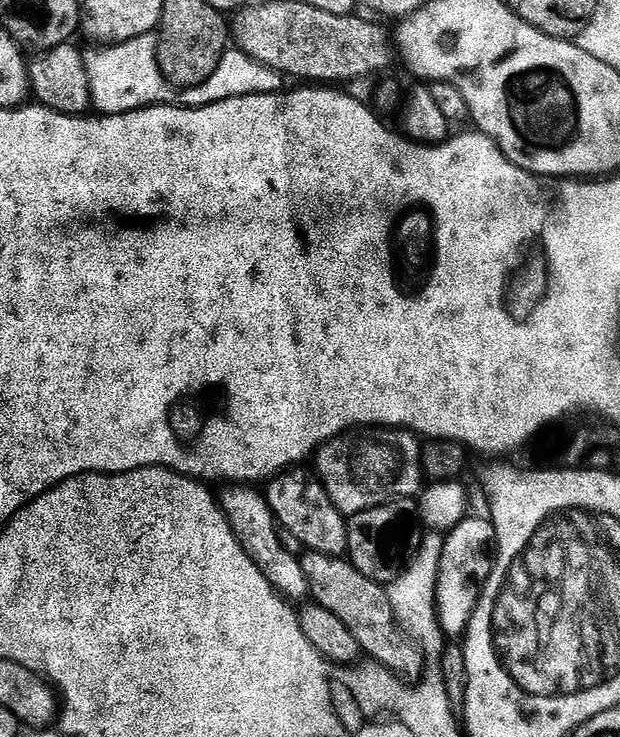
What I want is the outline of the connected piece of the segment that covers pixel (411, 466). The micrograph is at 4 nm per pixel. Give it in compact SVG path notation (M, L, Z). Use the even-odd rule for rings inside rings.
M365 426L341 432L328 443L320 445L314 456L314 471L324 483L332 505L344 513L345 517L349 517L367 508L377 508L379 504L386 504L389 500L415 497L421 491L420 445L421 441L405 429Z

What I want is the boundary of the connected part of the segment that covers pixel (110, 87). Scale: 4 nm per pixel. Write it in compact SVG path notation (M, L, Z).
M136 37L125 44L113 44L99 49L97 56L85 59L88 81L92 91L92 108L100 114L135 112L138 108L171 103L173 89L164 80L156 57L155 39Z

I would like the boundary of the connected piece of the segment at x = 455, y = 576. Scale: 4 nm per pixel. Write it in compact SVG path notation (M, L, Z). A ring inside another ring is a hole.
M466 518L447 533L443 540L436 574L436 615L440 617L440 628L444 631L445 637L460 638L468 631L468 623L476 609L480 589L492 573L496 527L488 518Z

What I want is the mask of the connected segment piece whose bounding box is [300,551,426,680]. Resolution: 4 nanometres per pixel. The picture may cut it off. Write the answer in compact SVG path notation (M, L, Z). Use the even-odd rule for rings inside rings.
M305 551L300 556L300 565L308 579L311 599L330 610L330 614L335 614L346 625L346 630L358 638L361 653L369 661L389 668L396 676L408 680L421 675L426 666L426 658L397 624L385 585L366 578L366 574L362 574L347 559L338 556Z

